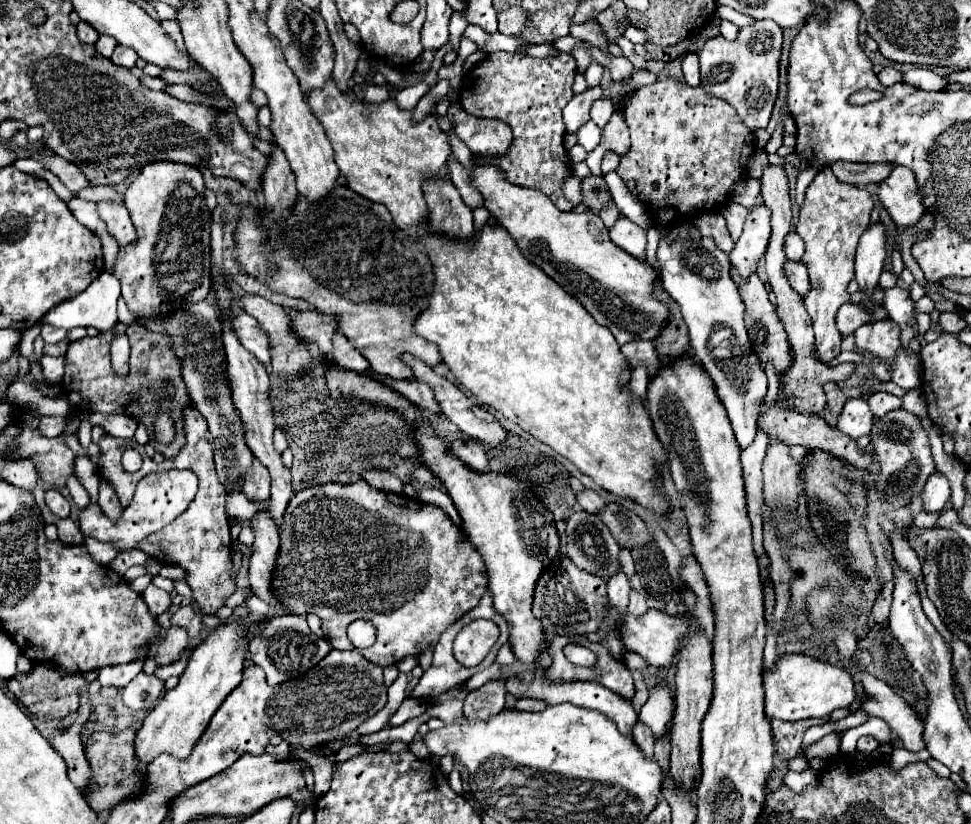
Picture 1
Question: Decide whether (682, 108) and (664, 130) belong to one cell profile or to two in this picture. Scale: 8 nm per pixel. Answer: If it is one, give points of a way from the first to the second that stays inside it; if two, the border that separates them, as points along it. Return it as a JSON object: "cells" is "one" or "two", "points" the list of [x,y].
{"cells":"one","points":[[673,118]]}

